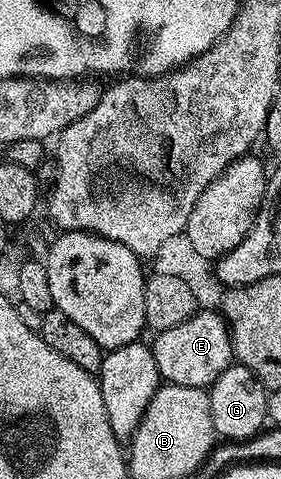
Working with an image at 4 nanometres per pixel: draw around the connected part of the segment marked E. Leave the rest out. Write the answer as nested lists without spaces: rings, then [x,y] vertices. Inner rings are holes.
[[[199,310],[181,326],[158,333],[149,347],[157,362],[160,377],[166,383],[206,389],[233,363],[231,330],[227,321],[215,310]]]

